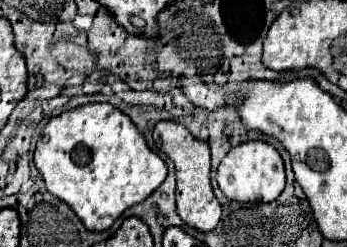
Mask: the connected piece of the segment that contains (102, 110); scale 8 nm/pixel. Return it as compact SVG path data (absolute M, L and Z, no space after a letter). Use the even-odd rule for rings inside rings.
M89 103L53 117L35 149L35 167L41 171L47 191L67 203L89 231L105 231L129 207L145 201L167 177L165 161L155 155L133 121L109 103Z

